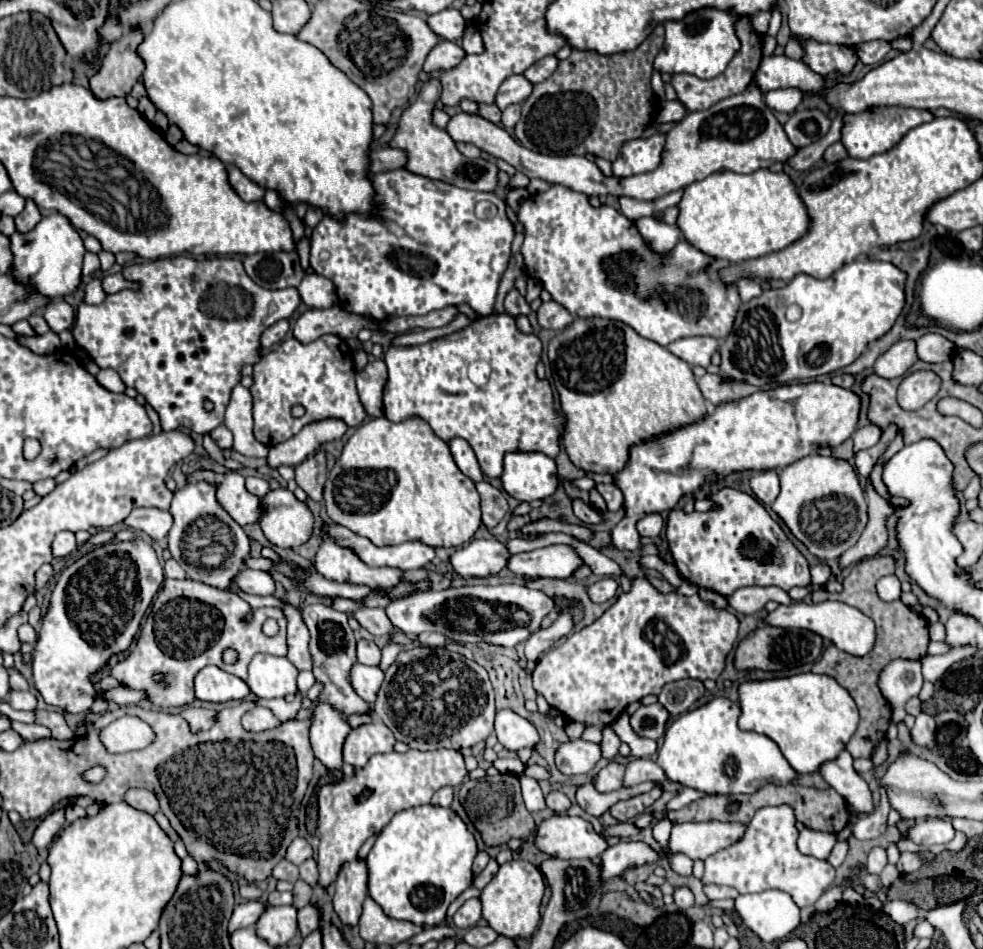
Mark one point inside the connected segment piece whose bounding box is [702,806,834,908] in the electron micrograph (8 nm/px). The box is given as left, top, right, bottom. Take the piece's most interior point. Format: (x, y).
(767, 857)

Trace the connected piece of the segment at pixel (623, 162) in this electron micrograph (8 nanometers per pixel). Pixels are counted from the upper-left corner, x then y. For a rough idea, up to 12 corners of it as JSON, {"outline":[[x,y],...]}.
{"outline":[[664,134],[626,142],[612,164],[628,178],[656,170]]}

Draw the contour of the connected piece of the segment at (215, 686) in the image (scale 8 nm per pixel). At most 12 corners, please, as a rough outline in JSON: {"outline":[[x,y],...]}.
{"outline":[[218,666],[196,676],[194,694],[206,702],[246,698],[250,688]]}

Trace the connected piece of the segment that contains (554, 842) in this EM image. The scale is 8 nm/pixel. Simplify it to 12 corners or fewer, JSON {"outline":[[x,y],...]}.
{"outline":[[578,816],[538,824],[534,846],[562,860],[598,858],[606,840]]}

